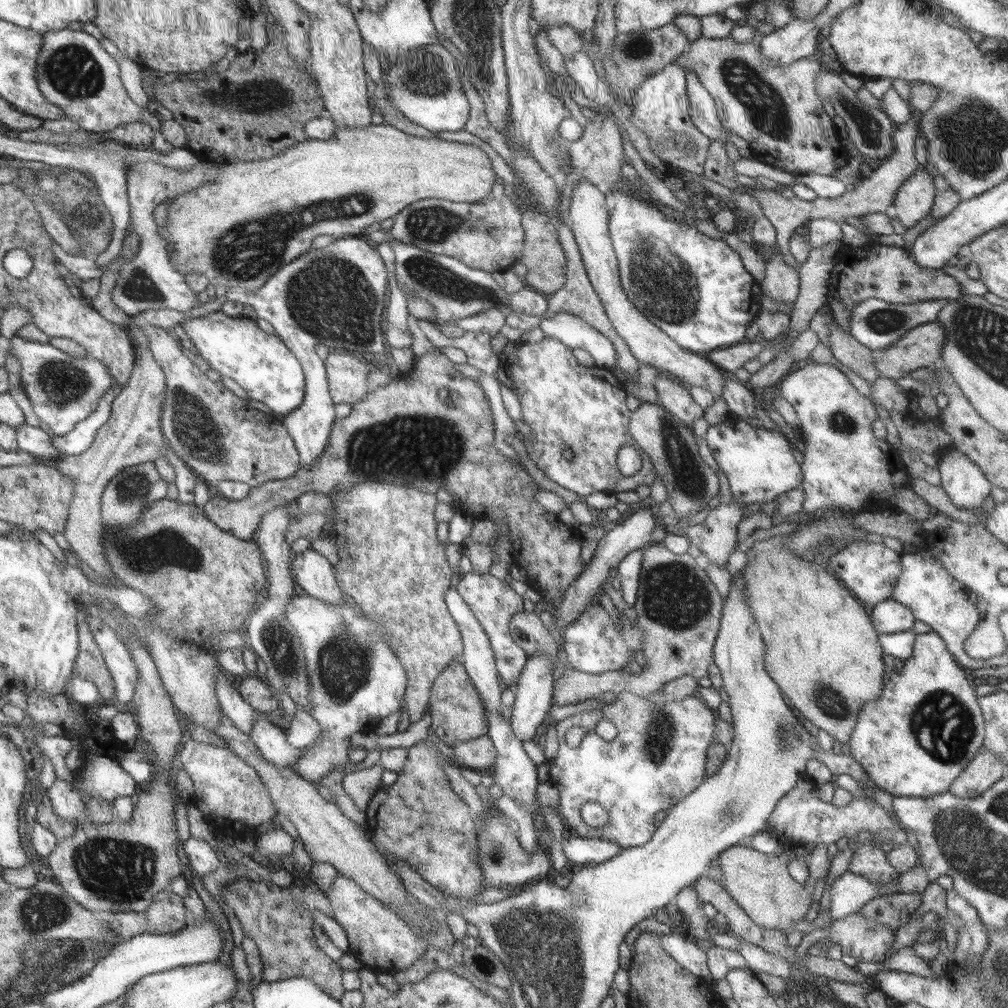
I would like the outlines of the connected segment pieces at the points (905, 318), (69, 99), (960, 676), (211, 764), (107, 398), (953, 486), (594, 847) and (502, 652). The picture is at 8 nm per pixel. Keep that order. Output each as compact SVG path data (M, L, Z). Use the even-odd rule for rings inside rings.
M874 297L868 300L864 299L864 302L855 304L855 307L851 310L851 317L849 318L850 334L860 344L874 352L884 350L887 346L892 346L897 340L900 340L902 335L906 334L912 327L916 328L921 324L936 321L944 301L946 300L931 300L901 305Z
M64 28L64 30L43 34L43 50L40 51L36 66L36 81L38 88L48 102L63 110L64 117L69 118L80 129L89 133L107 134L121 124L130 124L130 122L140 122L141 120L148 122L155 130L161 127L161 120L156 118L146 106L136 106L128 98L128 94L126 94L126 90L120 82L120 68L118 68L117 57L106 52L99 40L84 31L79 32Z
M926 632L926 634L915 634L915 643L912 656L905 661L902 669L898 671L888 670L885 675L885 687L882 696L874 702L869 702L862 707L857 716L855 730L852 731L851 739L845 750L859 763L869 774L871 780L882 790L893 794L895 797L931 797L941 792L948 791L953 780L964 771L968 764L973 760L978 749L983 746L985 739L985 720L983 712L978 705L978 696L974 693L976 686L973 684L969 671L960 666L956 659L947 649L944 639L936 632Z
M191 739L179 745L176 762L193 780L194 793L187 803L198 807L207 818L216 820L224 816L230 822L258 826L278 816L276 804L259 773L230 748Z
M114 381L113 386L97 402L97 410L88 419L77 424L74 432L64 436L51 436L52 446L64 455L82 454L88 450L98 429L106 424L111 415L112 401L120 394L122 387L122 384Z
M952 451L938 462L941 486L958 509L972 511L982 507L991 494L992 484L963 452Z
M567 828L562 836L562 850L567 856L569 865L574 867L600 864L618 856L623 851L618 843L599 838L584 839L575 834L569 837L570 832Z
M472 572L461 574L456 584L456 589L468 603L472 613L489 636L502 687L516 686L519 682L520 673L524 670L524 665L530 658L516 642L510 628L512 616L516 612L522 612L523 610L523 597L520 596L520 593L514 591L504 580L492 576L489 572L486 574L474 574Z

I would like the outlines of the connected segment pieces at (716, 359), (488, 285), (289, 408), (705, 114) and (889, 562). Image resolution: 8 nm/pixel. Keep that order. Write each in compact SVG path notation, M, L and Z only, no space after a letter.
M746 340L744 343L736 343L735 345L717 348L714 351L706 351L706 356L708 356L708 360L719 365L725 373L733 375L734 371L742 368L746 361L757 358L761 350L763 350L762 343Z
M387 238L395 254L395 272L398 288L406 295L414 293L418 298L427 300L434 308L434 318L427 324L433 325L442 332L455 332L456 320L468 318L486 312L489 308L497 308L508 317L511 312L530 316L541 316L548 308L547 294L525 286L519 292L507 294L502 286L494 280L491 273L472 268L457 257L428 252L414 244L404 244L393 238Z
M221 310L214 313L207 313L203 317L188 318L181 324L192 344L196 346L198 354L208 361L209 368L225 376L226 380L232 378L245 391L250 398L266 404L277 417L284 414L291 414L303 404L305 382L302 366L294 354L284 345L278 335L270 335L258 327L256 321L246 317L230 317Z
M686 69L686 89L690 103L690 116L696 128L712 141L729 141L726 129L717 113L717 104L712 95L702 86L690 69Z
M854 541L832 556L828 564L830 571L841 580L843 585L852 591L866 608L870 608L893 596L893 588L902 574L901 556L902 554L887 548L884 543Z

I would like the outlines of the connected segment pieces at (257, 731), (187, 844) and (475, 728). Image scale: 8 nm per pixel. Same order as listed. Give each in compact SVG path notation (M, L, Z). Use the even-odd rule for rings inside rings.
M258 710L257 713L250 737L255 741L259 751L276 767L295 769L298 759L303 756L307 748L292 746L286 738L286 733L267 718L267 713Z
M189 837L184 841L184 854L186 854L192 870L196 870L198 876L212 874L223 866L215 848L212 848L212 845L205 840Z
M455 660L445 668L436 679L436 688L432 691L432 724L433 730L438 738L450 747L456 746L459 742L466 742L471 738L479 738L487 734L488 723L485 715L483 700L479 692L468 676L462 660Z

